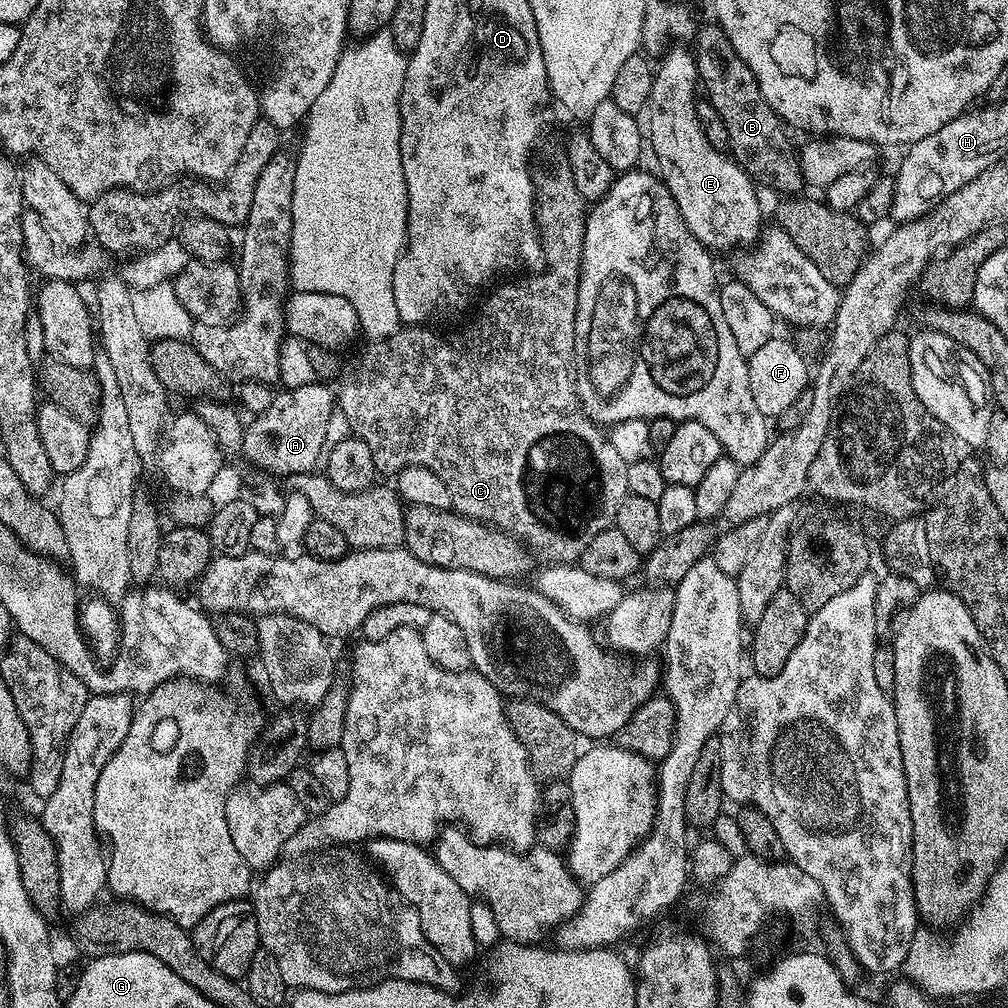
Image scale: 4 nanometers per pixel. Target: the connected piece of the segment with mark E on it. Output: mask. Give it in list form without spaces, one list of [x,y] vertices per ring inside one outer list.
[[[684,46],[672,47],[655,65],[656,77],[646,109],[646,140],[656,155],[658,175],[670,190],[686,226],[705,248],[755,245],[762,231],[757,185],[727,151],[715,149],[706,138],[695,116],[698,96],[695,55]]]

